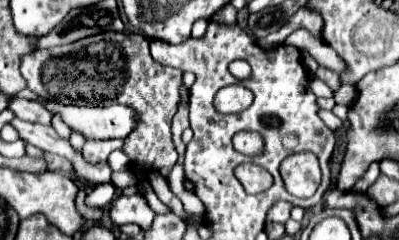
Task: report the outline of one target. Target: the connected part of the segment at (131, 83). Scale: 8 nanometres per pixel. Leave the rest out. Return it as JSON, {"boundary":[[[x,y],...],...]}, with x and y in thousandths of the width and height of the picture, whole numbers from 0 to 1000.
{"boundary":[[[246,138],[175,188],[90,204],[55,238],[50,304],[70,371],[95,404],[155,438],[326,438],[346,463],[346,521],[311,583],[306,629],[331,663],[336,704],[366,696],[366,721],[436,692],[446,638],[431,596],[426,513],[446,446],[446,363],[456,296],[401,271],[371,213],[371,163],[346,138]]]}

